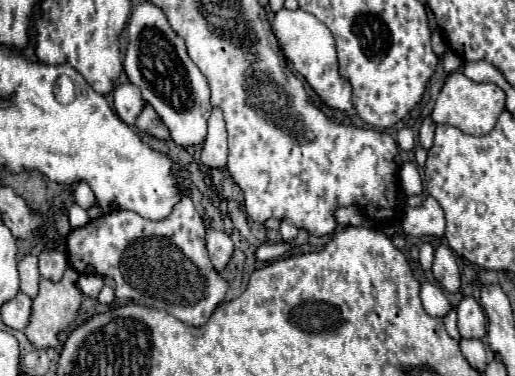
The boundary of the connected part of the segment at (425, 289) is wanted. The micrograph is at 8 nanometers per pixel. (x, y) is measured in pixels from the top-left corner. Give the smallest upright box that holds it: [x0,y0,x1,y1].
[421,283,451,317]

